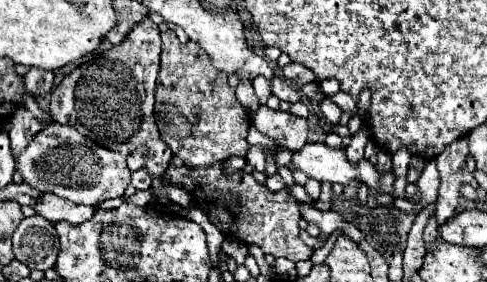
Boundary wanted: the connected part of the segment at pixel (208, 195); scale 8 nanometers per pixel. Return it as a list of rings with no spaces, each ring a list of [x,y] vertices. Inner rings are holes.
[[[177,155],[171,157],[169,167],[163,173],[161,181],[167,181],[175,187],[185,189],[195,199],[195,205],[199,205],[207,213],[209,221],[225,237],[237,237],[247,245],[249,243],[259,245],[263,253],[285,257],[285,259],[291,259],[293,263],[309,259],[313,255],[313,249],[307,247],[299,237],[301,213],[299,213],[297,201],[287,193],[287,189],[273,193],[265,185],[259,185],[253,179],[253,175],[247,175],[243,171],[225,175],[223,163],[193,169],[193,167],[187,167]]]

